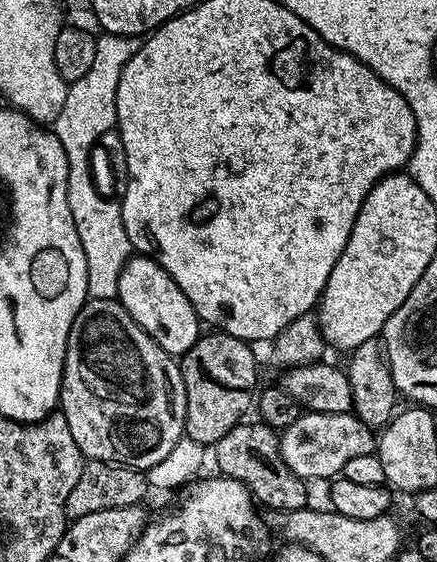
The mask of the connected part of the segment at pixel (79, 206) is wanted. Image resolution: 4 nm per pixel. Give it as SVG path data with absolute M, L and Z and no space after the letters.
M103 33L96 38L96 58L88 72L68 84L65 104L52 122L52 130L65 149L69 162L69 183L67 198L73 223L77 227L77 239L81 239L81 251L85 251L87 268L88 298L118 298L119 280L125 263L133 255L131 240L125 231L123 216L118 200L110 201L99 194L95 181L91 178L91 151L96 148L101 135L116 126L117 84L126 63L140 50L140 36L121 36Z

